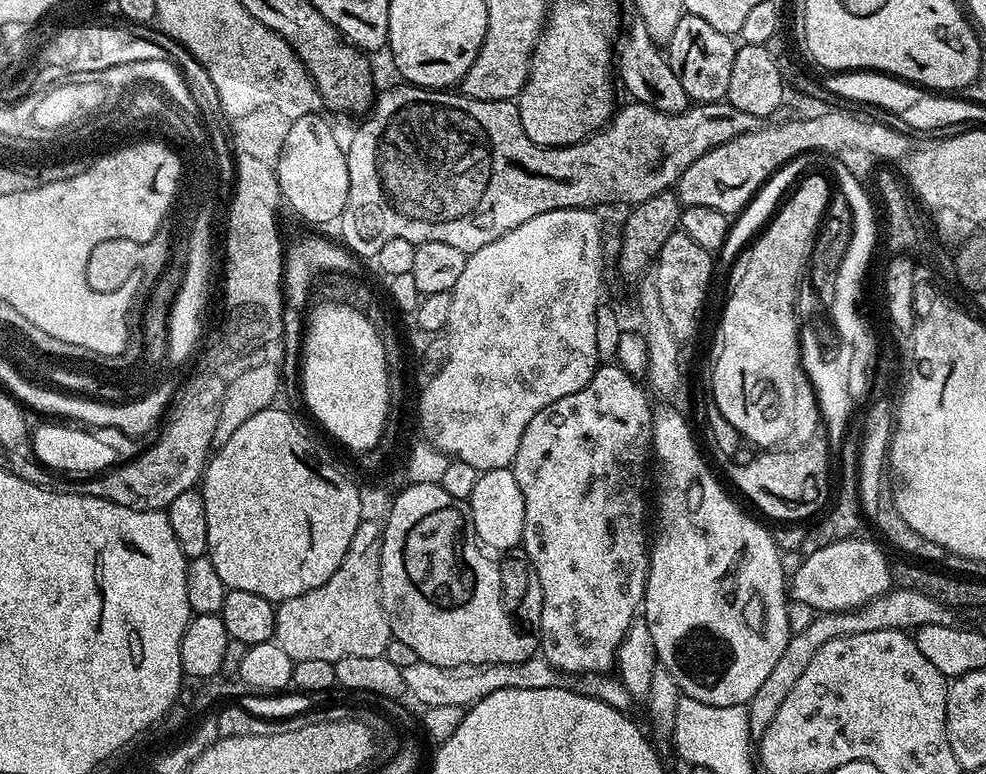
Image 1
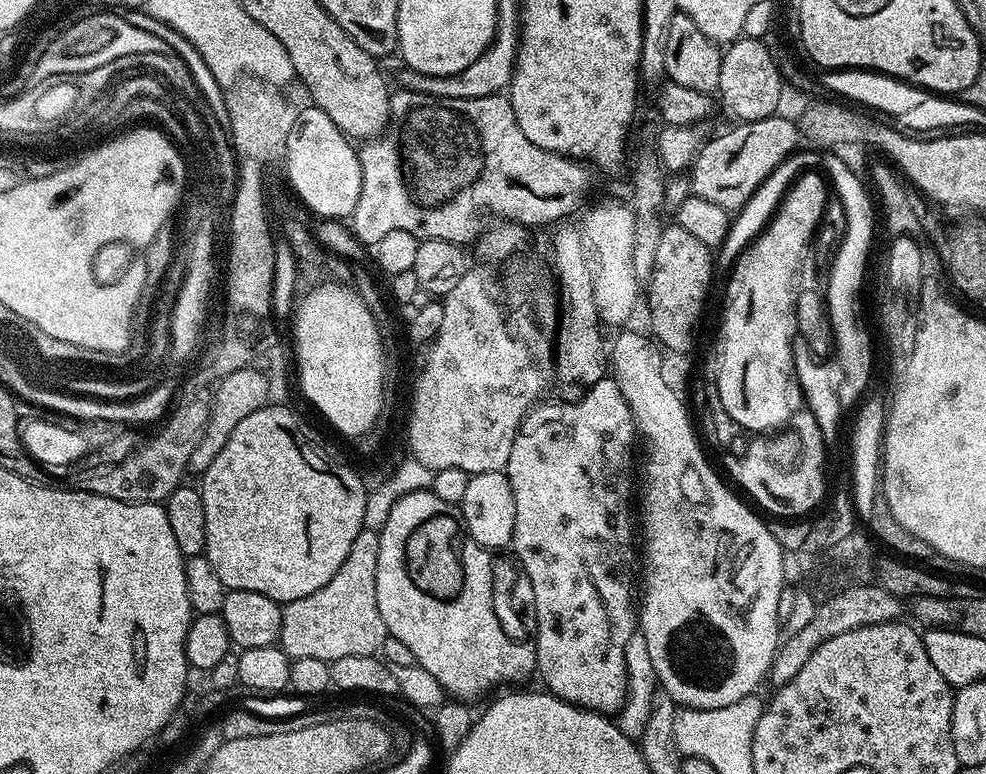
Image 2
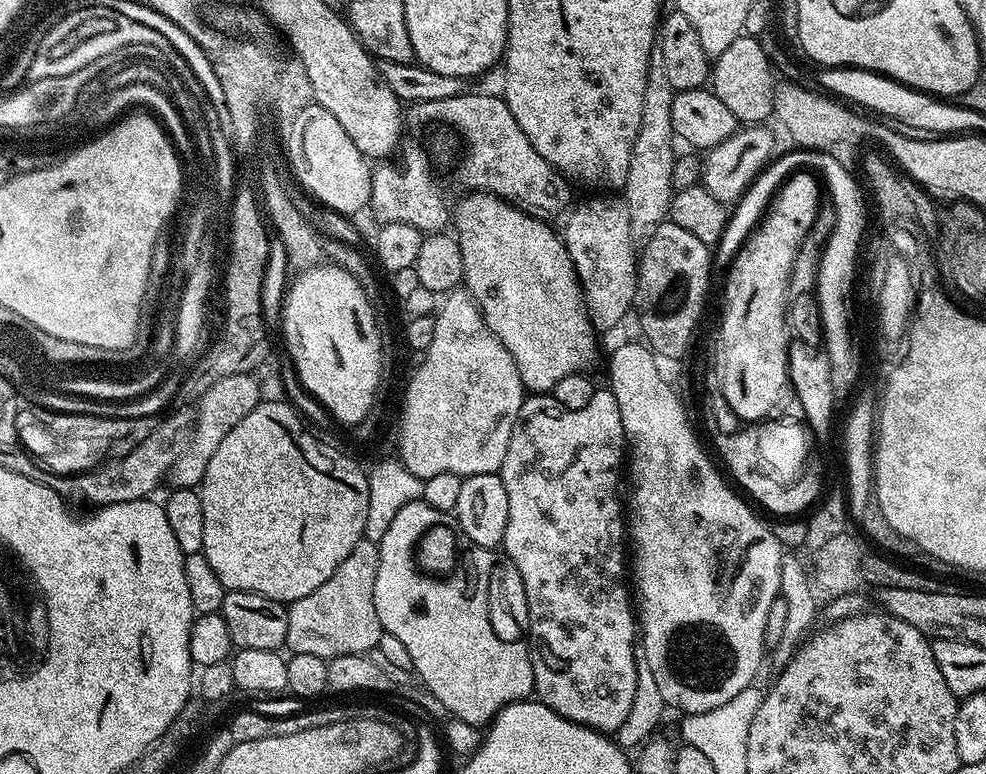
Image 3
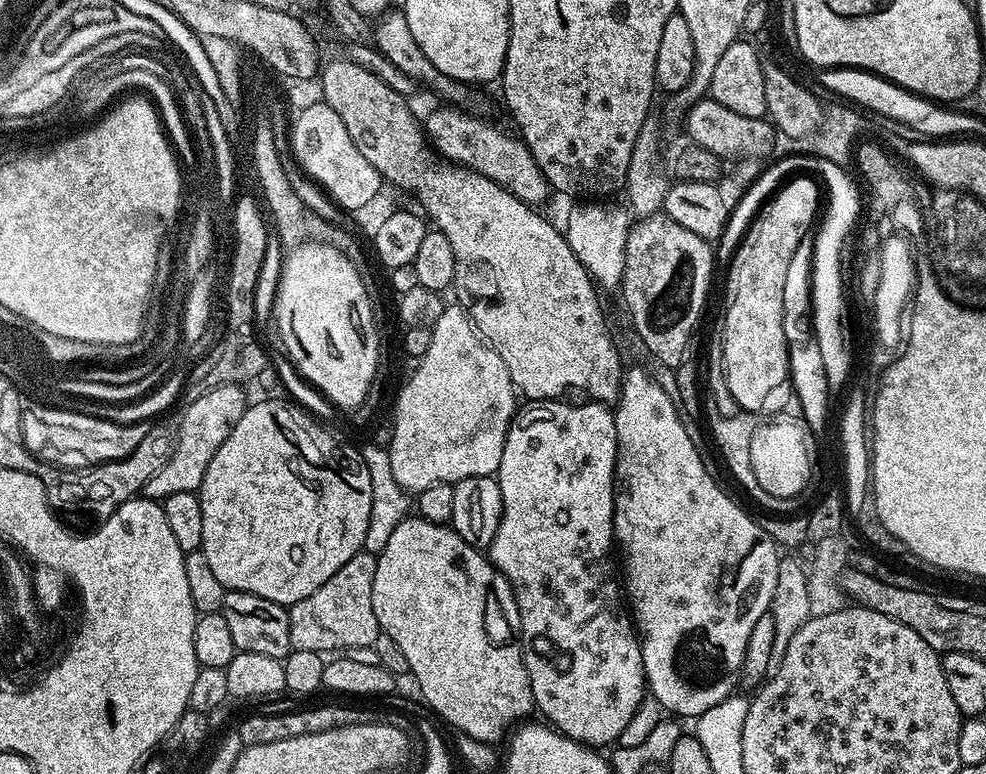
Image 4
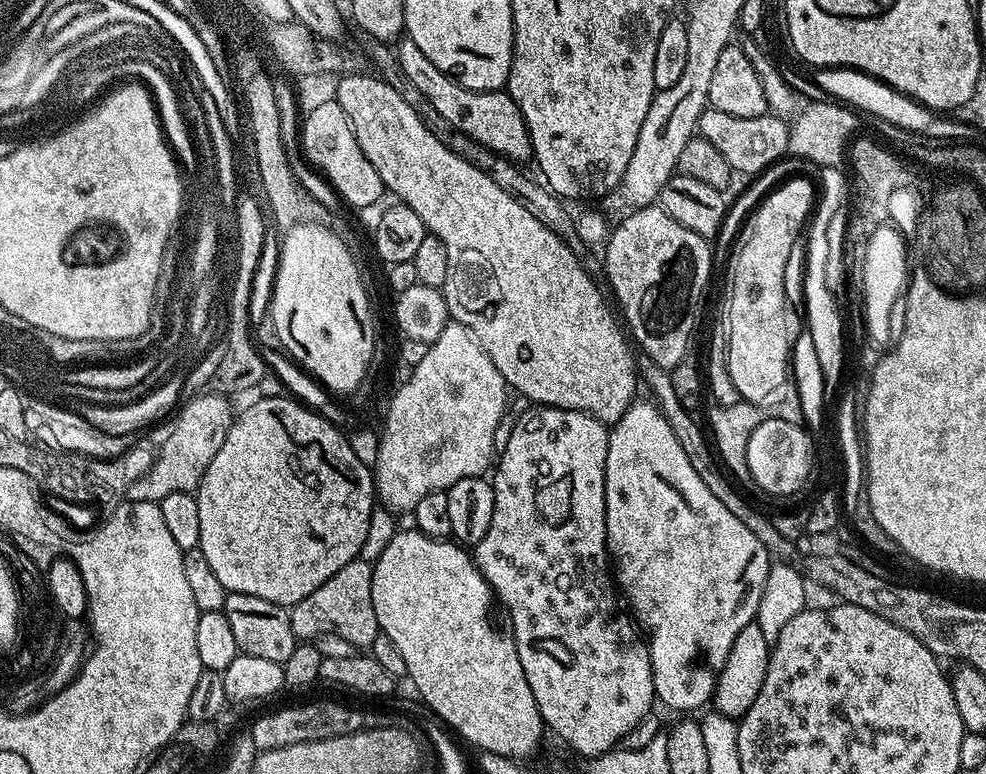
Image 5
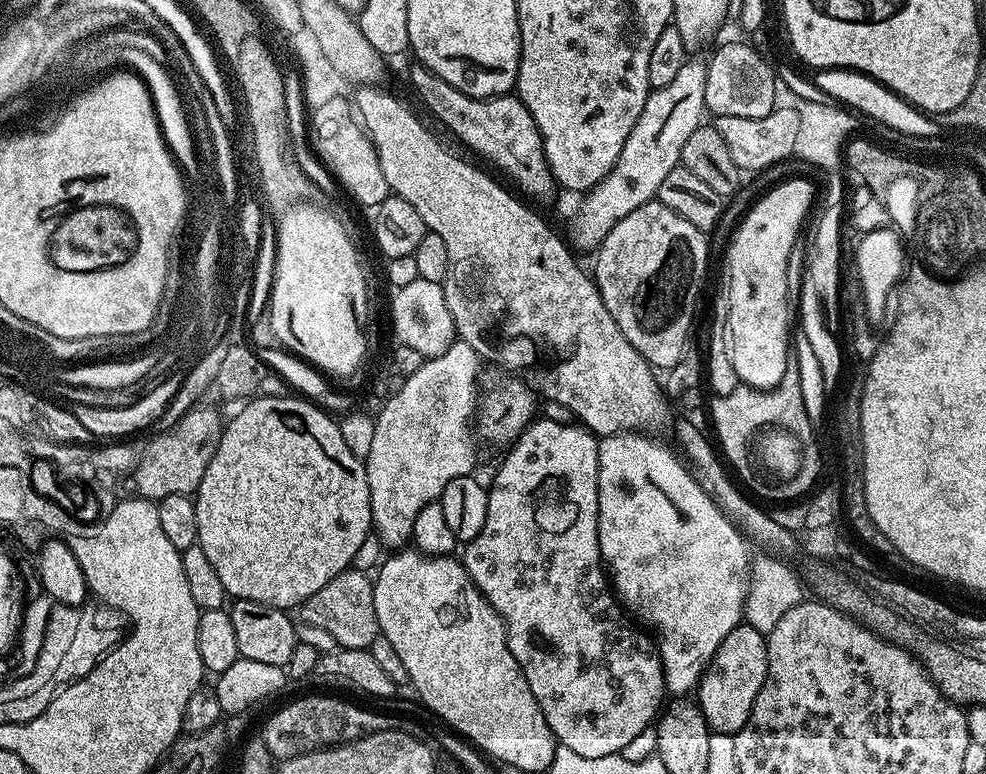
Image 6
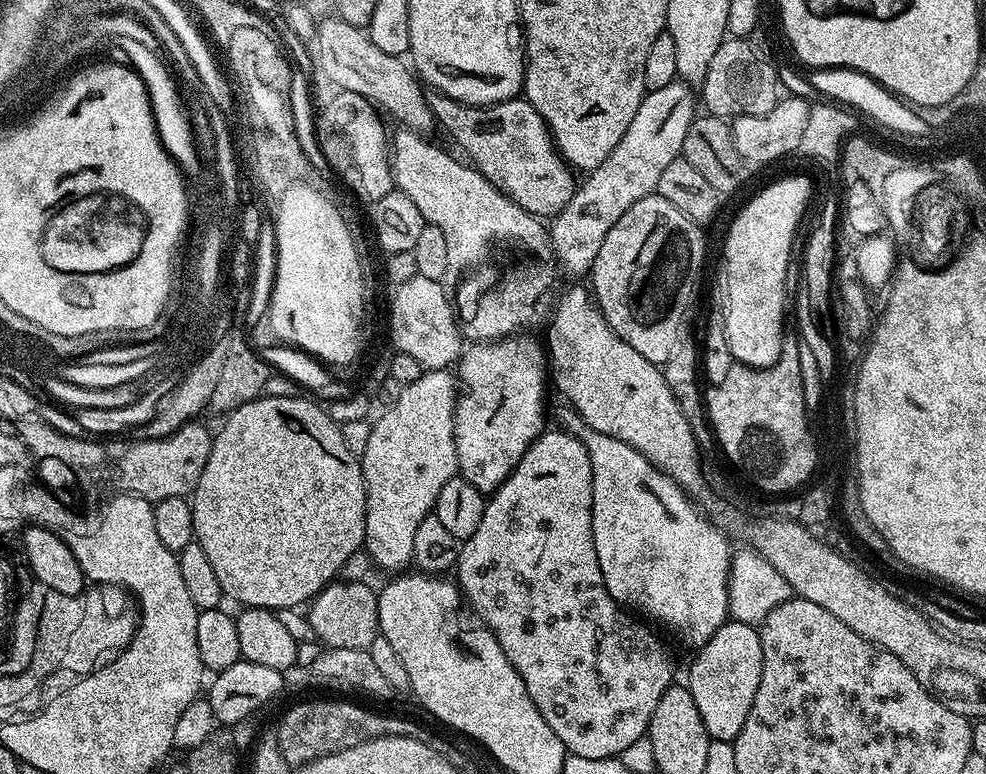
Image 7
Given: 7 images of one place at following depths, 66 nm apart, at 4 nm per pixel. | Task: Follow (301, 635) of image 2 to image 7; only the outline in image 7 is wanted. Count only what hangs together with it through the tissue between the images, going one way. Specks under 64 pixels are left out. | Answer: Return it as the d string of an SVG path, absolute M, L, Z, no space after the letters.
M343 578L328 584L313 596L306 608L306 617L314 628L317 641L330 648L367 648L380 631L378 622L378 592L364 580Z

